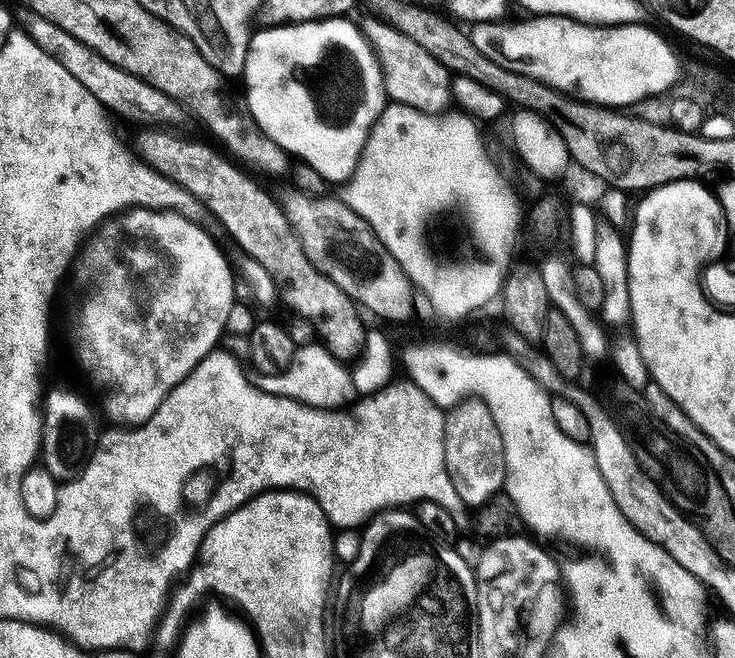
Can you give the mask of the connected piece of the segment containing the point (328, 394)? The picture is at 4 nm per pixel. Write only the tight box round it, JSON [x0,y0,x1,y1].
[252,342,357,410]

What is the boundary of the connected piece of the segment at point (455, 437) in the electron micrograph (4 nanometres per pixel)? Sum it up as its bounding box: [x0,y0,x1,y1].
[445,398,508,506]

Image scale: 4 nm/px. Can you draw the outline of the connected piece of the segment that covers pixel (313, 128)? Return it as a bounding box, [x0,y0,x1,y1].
[242,18,364,182]

